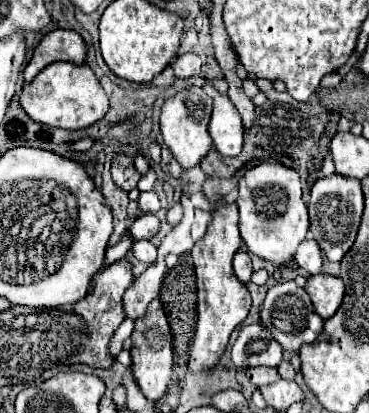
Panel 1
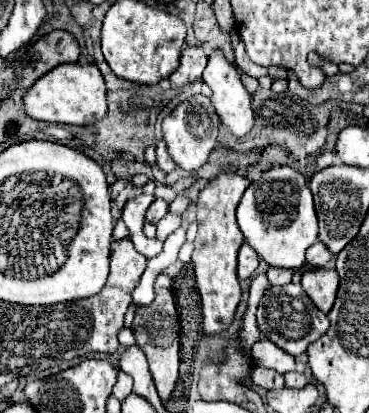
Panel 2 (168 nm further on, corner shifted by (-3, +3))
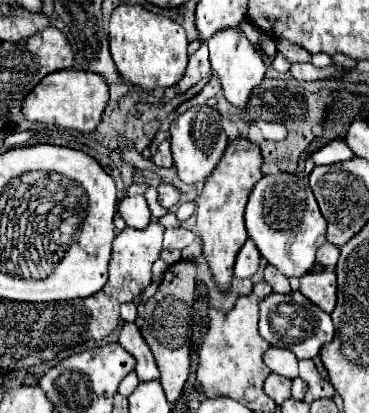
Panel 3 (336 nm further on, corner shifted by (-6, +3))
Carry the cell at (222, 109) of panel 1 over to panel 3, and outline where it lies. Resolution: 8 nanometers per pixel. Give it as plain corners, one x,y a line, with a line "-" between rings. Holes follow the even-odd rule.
234,28
230,30
224,30
224,32
218,32
214,34
210,40
208,40
208,48
210,48
210,64
212,64
212,70
216,72
216,76
220,78
220,84
222,84
222,90
224,90
224,96
226,100
238,108
240,112
246,112
248,110
248,100
250,100
250,94
256,86
260,86
262,78
264,78
264,62
262,58
258,56
258,52
252,48
252,44

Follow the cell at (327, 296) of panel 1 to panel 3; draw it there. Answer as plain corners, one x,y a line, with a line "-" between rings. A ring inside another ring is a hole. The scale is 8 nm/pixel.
308,272
300,278
300,292
324,312
332,312
336,304
336,272

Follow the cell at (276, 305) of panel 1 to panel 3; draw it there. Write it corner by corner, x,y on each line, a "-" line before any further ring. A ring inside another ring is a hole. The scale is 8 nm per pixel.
300,290
288,294
272,292
264,296
264,300
260,302
260,334
272,346
288,348
298,360
302,360
302,358
314,358
320,352
320,348
332,340
334,326
330,314
316,308
316,304
312,304
306,296
302,296
-
282,336
294,340
282,340

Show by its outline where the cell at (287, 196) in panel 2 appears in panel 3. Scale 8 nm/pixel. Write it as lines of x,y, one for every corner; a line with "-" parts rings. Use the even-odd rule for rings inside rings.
290,172
262,176
256,182
246,204
244,220
248,236
260,254
288,278
304,276
314,266
314,254
326,240
326,220
318,210
308,182

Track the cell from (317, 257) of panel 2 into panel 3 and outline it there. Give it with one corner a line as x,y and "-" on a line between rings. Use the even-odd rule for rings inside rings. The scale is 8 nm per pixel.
324,242
324,244
320,246
320,250
316,252
316,262
322,264
324,268
334,268
336,262
338,262
338,254
340,254
340,252
338,252
336,246

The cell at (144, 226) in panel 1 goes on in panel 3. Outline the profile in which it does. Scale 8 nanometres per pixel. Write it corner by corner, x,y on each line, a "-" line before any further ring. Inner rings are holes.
170,184
158,186
158,204
162,208
172,208
178,202
178,198
180,198
180,192
174,186
170,186

